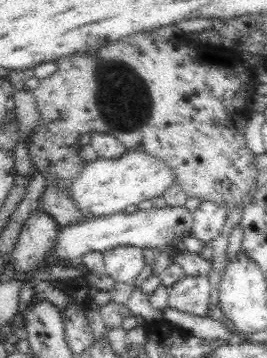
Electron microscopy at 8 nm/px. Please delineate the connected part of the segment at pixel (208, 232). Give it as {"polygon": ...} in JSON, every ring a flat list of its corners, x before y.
{"polygon":[[204,200,194,211,194,223,191,229,200,243,209,244,222,233,226,214,229,212,226,202]]}

